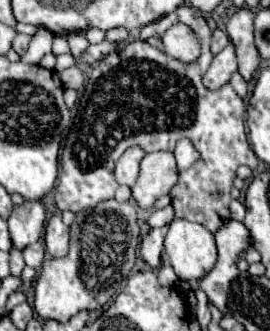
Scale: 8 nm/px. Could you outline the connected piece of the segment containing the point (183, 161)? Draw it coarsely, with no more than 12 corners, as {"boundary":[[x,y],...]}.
{"boundary":[[188,139],[176,143],[174,157],[184,171],[198,161],[198,151]]}

